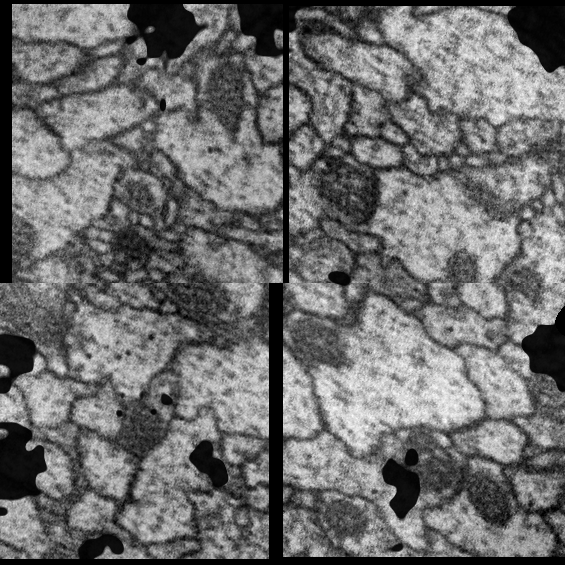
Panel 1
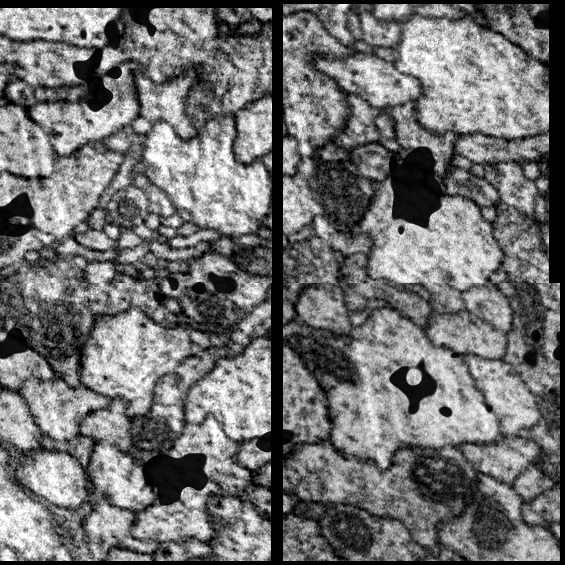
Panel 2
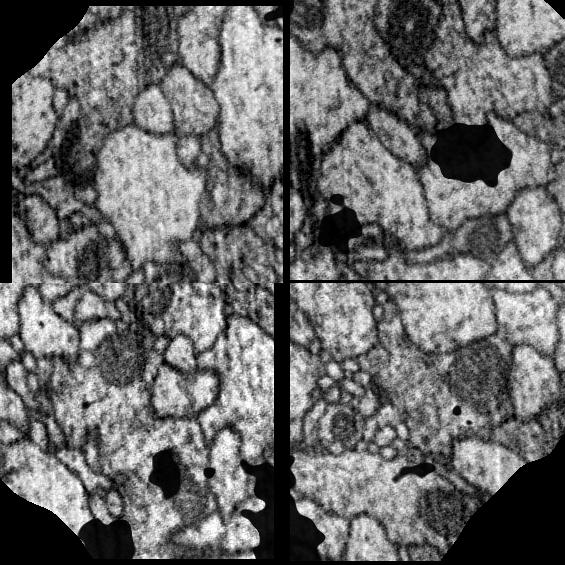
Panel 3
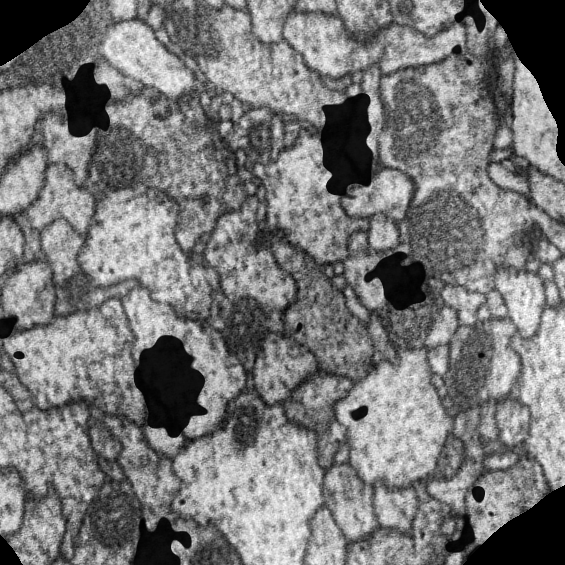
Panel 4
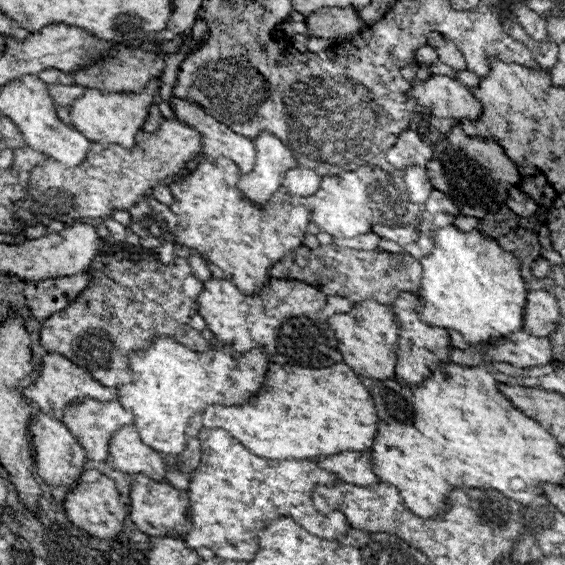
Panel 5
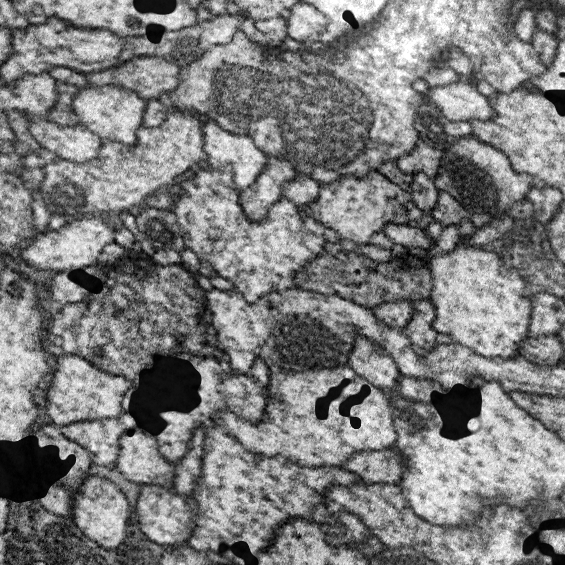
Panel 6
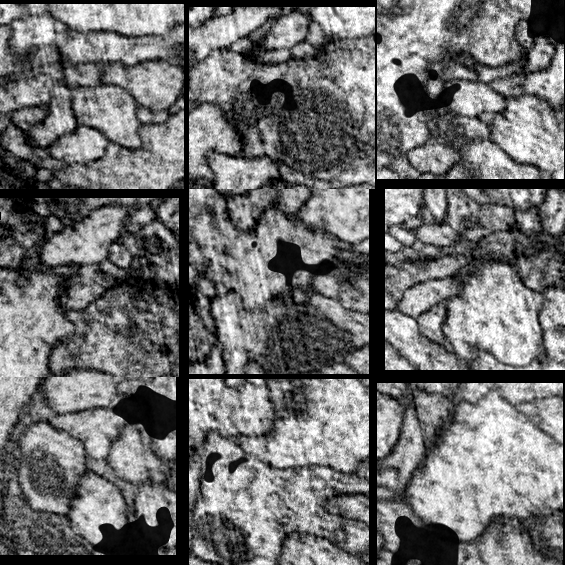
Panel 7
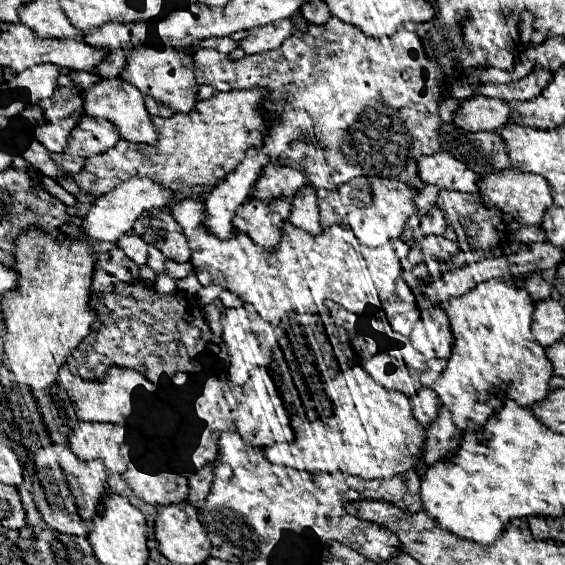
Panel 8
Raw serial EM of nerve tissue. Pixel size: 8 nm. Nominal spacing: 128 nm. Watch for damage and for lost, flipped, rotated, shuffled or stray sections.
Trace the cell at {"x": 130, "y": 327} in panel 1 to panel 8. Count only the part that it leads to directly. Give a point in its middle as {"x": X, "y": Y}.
{"x": 209, "y": 409}

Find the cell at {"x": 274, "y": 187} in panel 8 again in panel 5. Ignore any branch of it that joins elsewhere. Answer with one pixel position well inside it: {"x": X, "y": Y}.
{"x": 218, "y": 140}

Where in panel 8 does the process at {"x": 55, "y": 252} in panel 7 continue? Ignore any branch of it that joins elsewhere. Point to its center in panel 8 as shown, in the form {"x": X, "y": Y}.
{"x": 114, "y": 214}

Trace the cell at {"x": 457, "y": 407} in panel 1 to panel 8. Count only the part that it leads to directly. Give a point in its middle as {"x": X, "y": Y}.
{"x": 515, "y": 468}

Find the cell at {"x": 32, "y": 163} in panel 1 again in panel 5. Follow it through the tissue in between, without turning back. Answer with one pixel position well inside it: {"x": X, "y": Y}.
{"x": 27, "y": 102}

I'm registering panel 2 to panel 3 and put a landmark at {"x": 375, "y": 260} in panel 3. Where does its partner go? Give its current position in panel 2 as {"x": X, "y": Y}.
{"x": 222, "y": 351}

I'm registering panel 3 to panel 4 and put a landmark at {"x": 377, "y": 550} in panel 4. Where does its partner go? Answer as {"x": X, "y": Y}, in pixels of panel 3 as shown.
{"x": 144, "y": 47}

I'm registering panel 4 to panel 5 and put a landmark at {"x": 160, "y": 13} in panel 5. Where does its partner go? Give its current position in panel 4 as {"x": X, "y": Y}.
{"x": 435, "y": 29}

